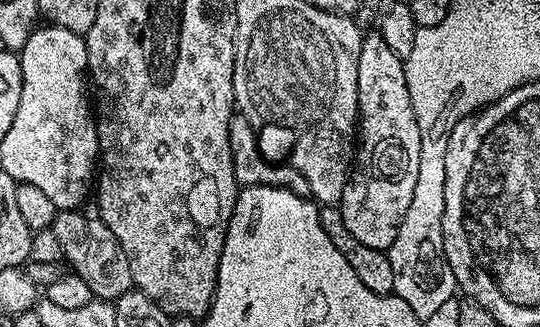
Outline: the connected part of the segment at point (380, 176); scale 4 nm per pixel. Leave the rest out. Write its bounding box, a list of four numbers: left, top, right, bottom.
[342,30,420,250]

